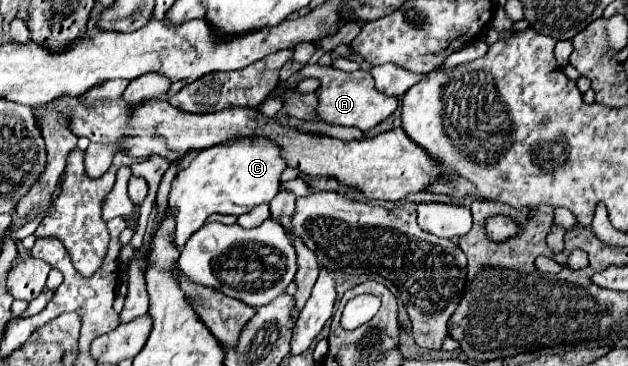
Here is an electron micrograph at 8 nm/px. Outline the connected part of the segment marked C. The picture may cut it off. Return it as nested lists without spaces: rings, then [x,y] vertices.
[[[235,137],[227,143],[199,151],[193,161],[175,177],[169,193],[169,205],[177,207],[175,243],[181,249],[185,241],[205,223],[211,213],[241,215],[261,203],[269,203],[279,191],[281,175],[287,169],[283,149],[267,137]]]

